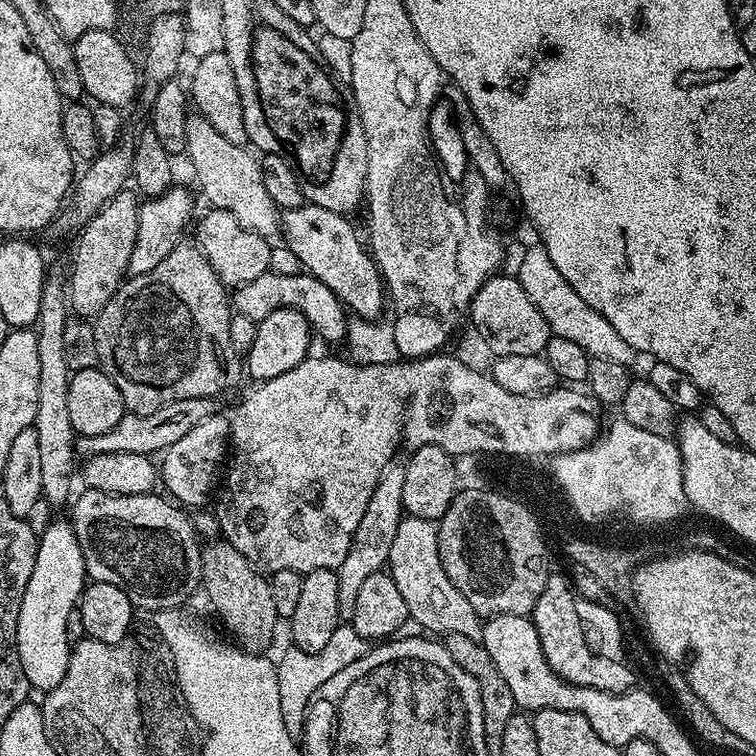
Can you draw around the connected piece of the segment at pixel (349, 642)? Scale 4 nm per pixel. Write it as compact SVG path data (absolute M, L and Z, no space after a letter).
M341 624L320 651L308 652L295 646L288 648L276 662L278 694L281 701L282 722L285 723L287 732L298 738L303 735L305 714L308 712L309 698L313 692L327 679L338 674L339 670L344 670L350 663L364 656L368 651L368 642L362 639L350 624Z

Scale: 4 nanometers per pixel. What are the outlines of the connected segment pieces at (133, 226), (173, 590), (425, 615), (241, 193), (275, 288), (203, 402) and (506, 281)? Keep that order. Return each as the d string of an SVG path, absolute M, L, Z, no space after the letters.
M120 192L75 237L76 249L72 252L72 288L70 284L70 308L77 317L92 318L110 302L126 279L130 254L134 254L134 242L140 229L140 205L137 193Z
M93 488L84 490L71 505L70 523L84 555L84 570L89 581L110 582L130 598L133 609L145 608L148 614L167 608L180 608L201 587L200 549L196 525L183 507L163 495L115 496Z
M405 515L398 526L398 532L394 534L394 542L390 545L386 571L391 576L394 586L398 586L399 592L402 593L409 617L413 621L417 620L428 631L425 633L436 634L432 632L440 632L439 634L444 636L466 634L466 638L479 640L484 629L482 618L474 610L474 606L470 606L470 601L462 594L462 590L458 590L458 586L454 586L454 582L450 582L446 570L442 570L442 558L438 554L438 534L436 530L437 525L433 521Z
M192 114L186 122L184 152L211 207L230 211L242 226L265 238L279 231L280 210L270 194L266 193L259 159L245 145L222 138L222 134L218 134L218 130L214 130L204 116Z
M266 271L254 278L253 282L239 285L232 294L232 304L237 313L240 313L254 322L259 323L266 315L276 309L293 308L302 313L317 337L324 340L343 341L346 336L346 309L339 298L318 278L307 274L291 276L290 274L274 274Z
M186 398L178 402L170 402L162 406L162 410L154 410L154 414L134 414L125 411L122 422L118 422L118 426L110 430L110 434L79 437L76 441L77 453L90 457L129 452L130 454L142 454L149 458L155 457L155 452L156 455L163 454L167 448L174 446L174 442L178 442L178 438L183 438L193 426L198 426L202 418L217 415L216 403L217 401L212 398Z
M493 274L488 281L474 294L470 309L470 321L476 327L476 332L488 343L493 357L506 354L522 354L523 356L538 356L543 353L548 340L553 333L548 328L546 318L539 312L534 302L527 297L517 277Z

